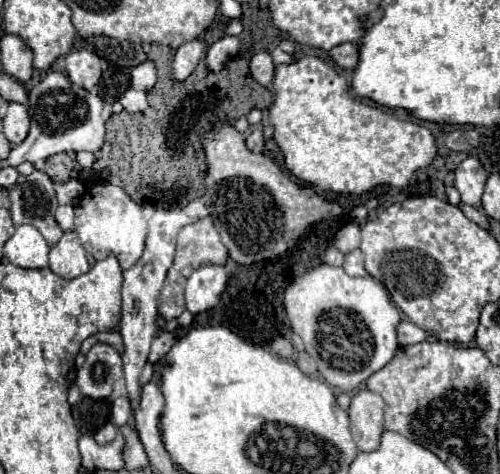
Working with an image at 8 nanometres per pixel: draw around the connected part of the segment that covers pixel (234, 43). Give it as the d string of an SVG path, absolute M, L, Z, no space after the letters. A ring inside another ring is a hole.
M226 35L226 37L218 39L218 41L208 49L208 53L206 53L206 57L204 57L204 63L206 63L206 67L208 67L210 71L218 73L218 71L224 69L224 65L226 65L232 57L238 55L238 49L240 49L240 39Z

